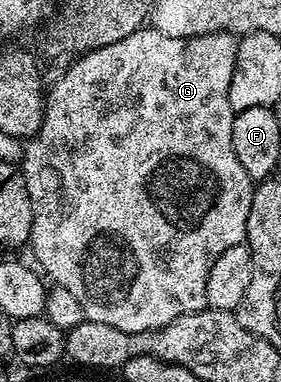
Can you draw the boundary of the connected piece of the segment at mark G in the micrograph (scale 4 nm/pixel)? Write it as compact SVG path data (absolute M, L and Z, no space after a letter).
M143 26L128 34L128 38L112 42L112 46L97 48L77 57L71 63L74 65L51 88L49 85L42 125L35 136L25 141L20 161L34 215L28 248L38 259L37 267L47 277L50 275L57 287L68 290L76 302L80 302L86 319L104 322L104 326L116 326L116 330L125 332L151 332L168 326L184 314L202 312L208 306L208 270L212 270L216 258L220 258L228 246L245 241L248 210L252 210L256 184L248 178L244 166L240 166L232 147L234 111L228 102L228 86L232 82L232 70L236 70L238 41L239 37L232 32L168 38L168 34L160 34L153 26Z

